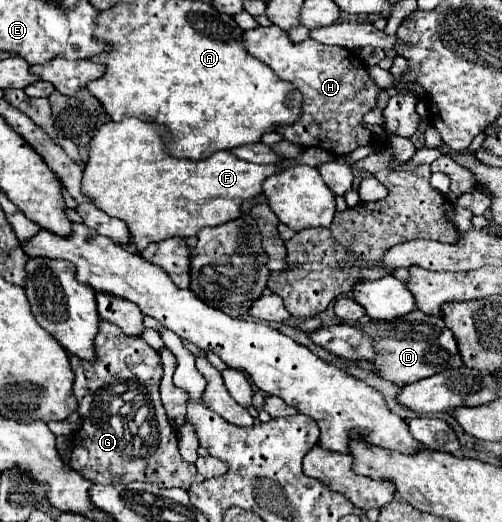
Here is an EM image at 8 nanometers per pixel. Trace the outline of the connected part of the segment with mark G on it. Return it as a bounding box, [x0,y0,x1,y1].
[69,319,199,489]

